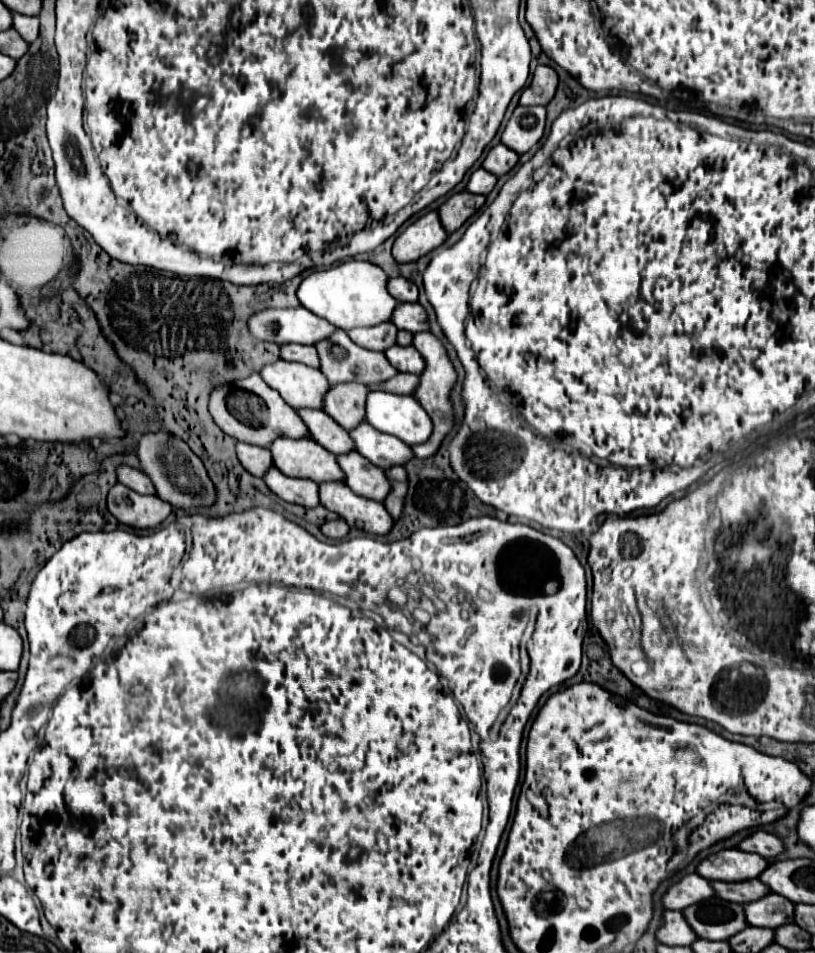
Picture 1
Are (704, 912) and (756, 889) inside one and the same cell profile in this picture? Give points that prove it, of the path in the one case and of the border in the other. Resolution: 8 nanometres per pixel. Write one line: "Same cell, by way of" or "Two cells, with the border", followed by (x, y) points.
Two cells, with the border (716, 896), (719, 897), (721, 901), (735, 902), (736, 904), (744, 905)

